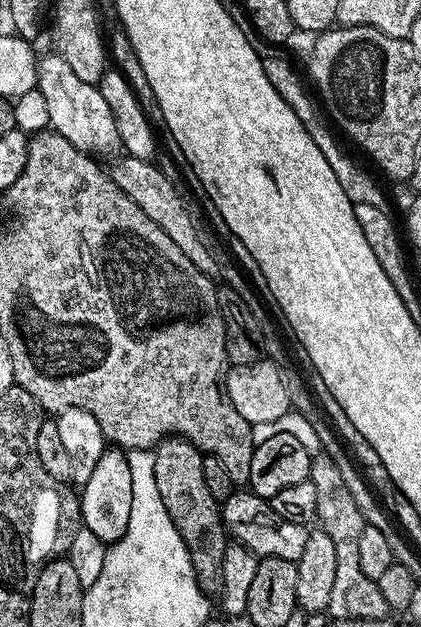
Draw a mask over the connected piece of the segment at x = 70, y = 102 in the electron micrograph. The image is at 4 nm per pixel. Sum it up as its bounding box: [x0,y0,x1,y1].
[36,54,123,157]

